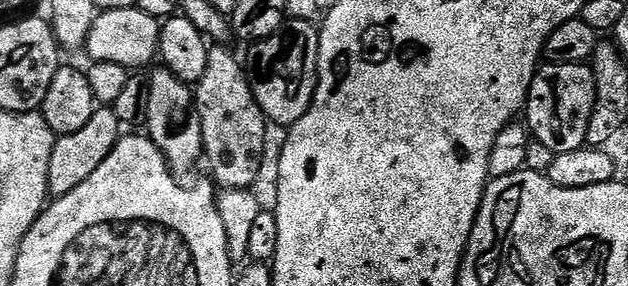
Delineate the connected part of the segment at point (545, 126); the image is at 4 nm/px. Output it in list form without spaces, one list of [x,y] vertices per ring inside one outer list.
[[[551,62],[534,75],[530,94],[526,97],[524,122],[533,141],[552,148],[554,154],[581,150],[586,145],[588,124],[596,104],[596,80],[593,69],[581,62]]]

